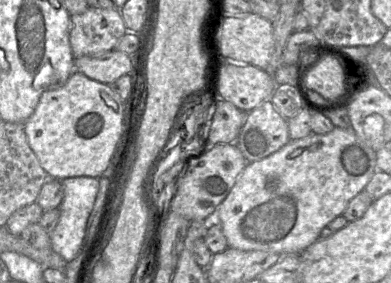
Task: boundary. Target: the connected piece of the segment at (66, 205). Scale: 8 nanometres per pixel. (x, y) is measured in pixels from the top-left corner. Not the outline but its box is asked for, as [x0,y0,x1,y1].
[50,176,99,262]

